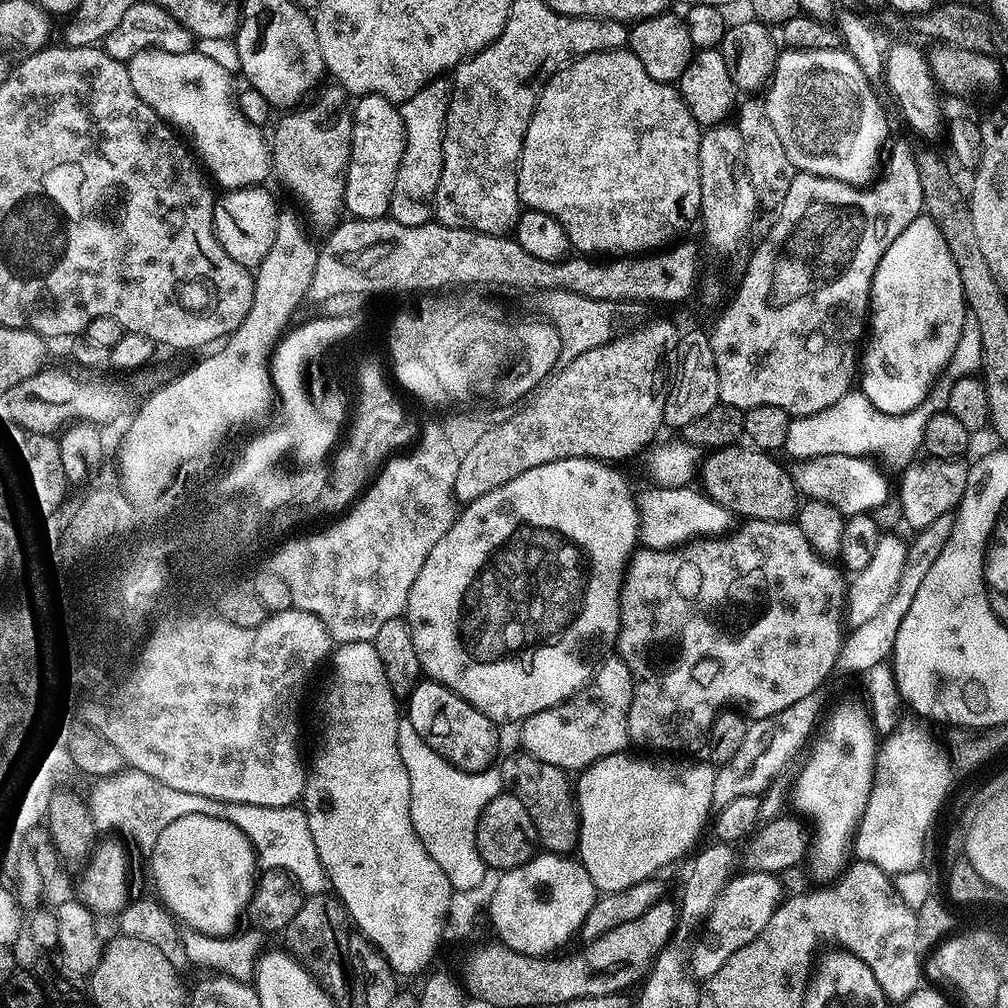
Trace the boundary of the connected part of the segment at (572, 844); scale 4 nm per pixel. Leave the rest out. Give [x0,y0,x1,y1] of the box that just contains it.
[498,755,580,854]

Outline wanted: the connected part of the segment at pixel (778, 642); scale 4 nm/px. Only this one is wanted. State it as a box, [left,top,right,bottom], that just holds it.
[614,520,846,754]

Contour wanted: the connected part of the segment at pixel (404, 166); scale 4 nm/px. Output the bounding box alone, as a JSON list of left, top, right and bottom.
[390,78,452,226]

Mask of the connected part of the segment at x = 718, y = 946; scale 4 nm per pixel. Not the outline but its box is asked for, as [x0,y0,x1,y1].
[690,871,782,982]

